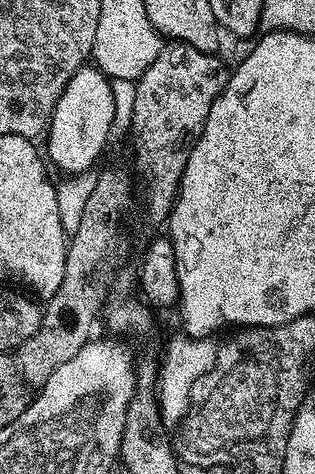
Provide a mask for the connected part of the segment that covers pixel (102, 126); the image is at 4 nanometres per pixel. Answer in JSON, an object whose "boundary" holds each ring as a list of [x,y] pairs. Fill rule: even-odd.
{"boundary":[[[86,65],[79,68],[75,73],[75,77],[71,77],[71,81],[67,81],[67,85],[55,105],[53,115],[49,119],[47,128],[47,136],[49,135],[48,162],[54,168],[57,166],[59,170],[65,171],[61,173],[66,176],[79,175],[82,171],[90,170],[94,166],[92,163],[100,157],[101,150],[104,149],[105,142],[109,139],[109,134],[115,131],[116,122],[115,97],[113,96],[113,84],[109,76],[103,74],[96,65]]]}

